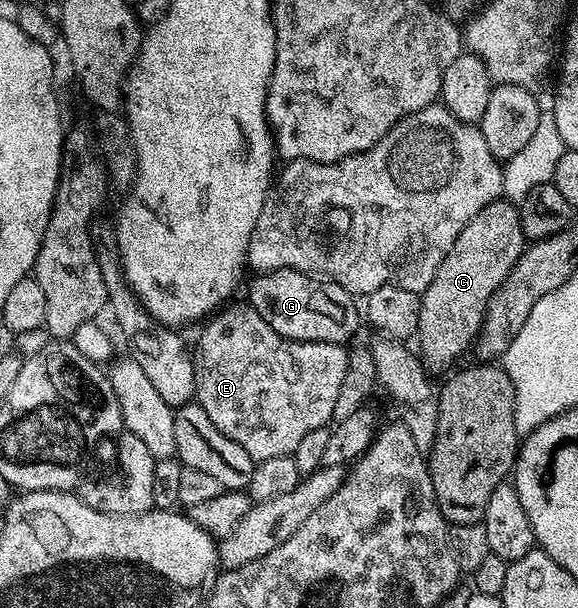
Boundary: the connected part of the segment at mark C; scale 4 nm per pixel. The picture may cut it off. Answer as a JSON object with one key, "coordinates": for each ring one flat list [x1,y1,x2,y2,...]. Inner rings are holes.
{"coordinates":[[504,197,485,205,485,209,481,209,481,213,477,213,477,217,473,217,473,221,469,221,469,225,465,225,465,229,461,229,461,233,457,233,457,241,453,241,453,249,449,249,449,253,445,253,445,261,441,261,441,265,437,265,437,273,433,277,433,281,429,281,429,285,419,297,421,317,417,332,417,340,419,339,417,354,428,372,443,371,446,367,451,366,454,368,459,354,466,347,468,350,474,344,475,336,483,328,483,318,487,307,491,304,493,293,502,285,505,277,509,277,513,265,517,265,524,246,525,240,521,229,519,208,514,202]]}

